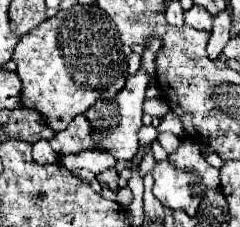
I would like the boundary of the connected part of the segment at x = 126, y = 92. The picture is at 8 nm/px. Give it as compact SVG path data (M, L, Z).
M147 38L145 52L141 56L141 68L133 76L127 78L123 90L111 100L97 100L87 110L87 120L95 128L95 140L99 140L107 148L111 148L109 152L119 160L129 160L129 158L133 158L137 154L137 132L143 126L141 116L143 116L145 90L147 90L151 78L155 76L155 60L157 60L157 52L161 50L161 46L163 46L163 42L159 38Z

